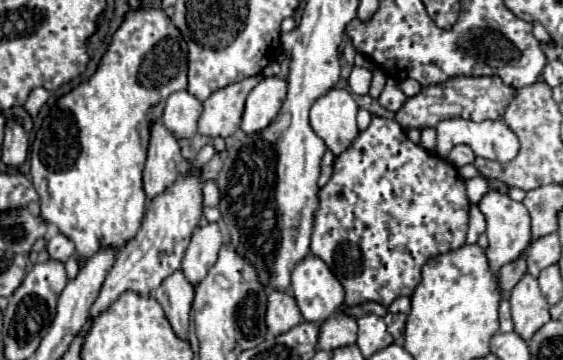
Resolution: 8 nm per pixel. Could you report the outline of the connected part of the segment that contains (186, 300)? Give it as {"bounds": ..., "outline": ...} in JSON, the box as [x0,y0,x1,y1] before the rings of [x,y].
{"bounds":[154,271,194,341],"outline":[[[182,271],[172,273],[154,291],[156,301],[162,305],[166,319],[170,321],[174,333],[188,341],[190,339],[190,309],[194,303],[194,287],[186,281]]]}

